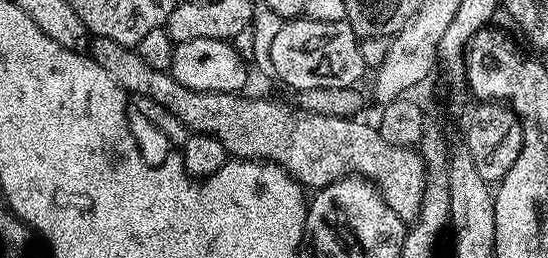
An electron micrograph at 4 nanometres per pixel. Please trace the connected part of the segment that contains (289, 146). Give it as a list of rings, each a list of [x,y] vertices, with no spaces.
[[[96,37],[92,43],[91,58],[100,67],[107,69],[111,81],[118,83],[130,96],[149,97],[159,101],[159,105],[163,105],[163,109],[171,109],[171,113],[175,113],[175,117],[179,117],[179,121],[183,121],[190,132],[215,137],[215,141],[223,145],[226,156],[279,165],[305,189],[332,187],[335,181],[350,177],[364,179],[375,185],[376,194],[383,196],[387,205],[395,209],[398,219],[412,225],[419,217],[426,183],[425,163],[412,147],[387,145],[387,141],[383,141],[372,122],[360,123],[360,118],[343,115],[320,115],[297,105],[288,107],[277,99],[252,99],[249,93],[207,93],[187,89],[187,85],[179,85],[179,81],[175,81],[175,77],[168,71],[160,71],[147,65],[147,61],[143,61],[143,57],[139,57],[134,48],[119,45],[107,37]]]

